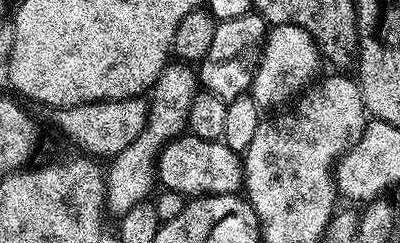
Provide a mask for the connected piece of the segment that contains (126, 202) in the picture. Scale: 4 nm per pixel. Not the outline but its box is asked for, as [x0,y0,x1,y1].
[104,62,199,218]

